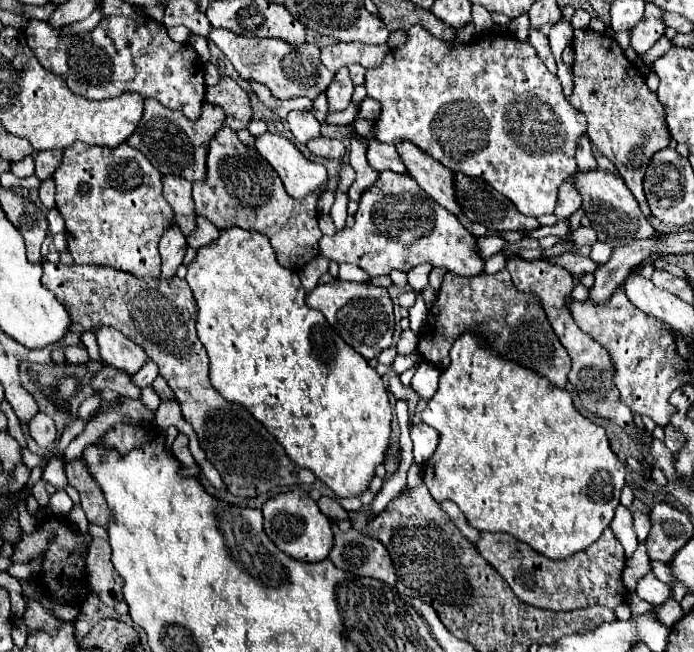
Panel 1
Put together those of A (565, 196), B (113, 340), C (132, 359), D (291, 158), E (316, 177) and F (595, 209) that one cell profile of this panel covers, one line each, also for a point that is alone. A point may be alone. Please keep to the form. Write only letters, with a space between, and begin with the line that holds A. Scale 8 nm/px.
A
B C
D E
F

